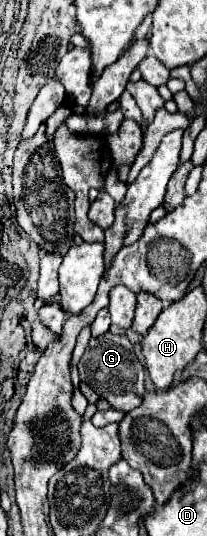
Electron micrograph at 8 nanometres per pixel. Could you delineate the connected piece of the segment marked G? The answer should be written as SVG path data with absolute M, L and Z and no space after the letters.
M106 332L98 338L90 338L86 352L78 362L80 380L86 382L100 398L108 400L112 408L130 412L134 406L142 402L144 396L144 368L136 358L132 344L126 336Z

